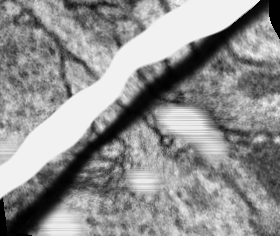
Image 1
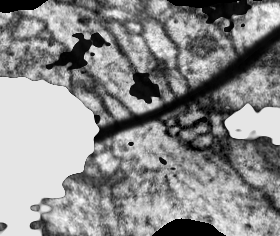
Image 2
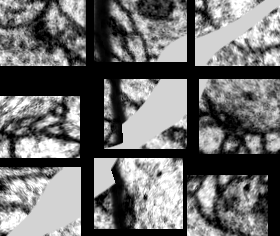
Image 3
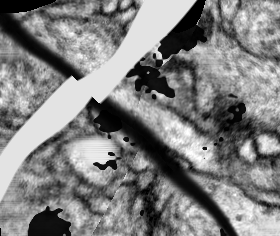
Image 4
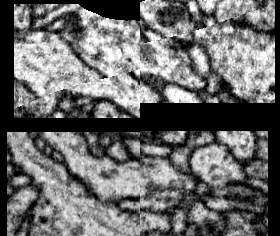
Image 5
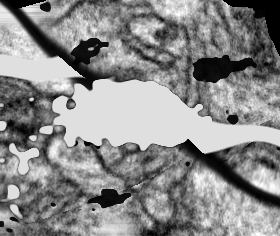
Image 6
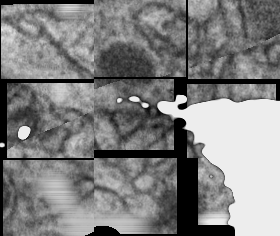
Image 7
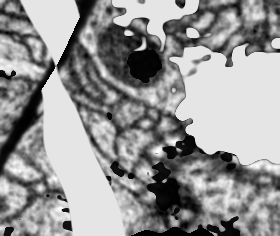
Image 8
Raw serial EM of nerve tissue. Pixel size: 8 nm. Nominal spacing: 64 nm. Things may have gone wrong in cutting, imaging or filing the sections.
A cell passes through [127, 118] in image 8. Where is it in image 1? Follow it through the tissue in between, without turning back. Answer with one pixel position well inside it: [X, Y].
[113, 150]

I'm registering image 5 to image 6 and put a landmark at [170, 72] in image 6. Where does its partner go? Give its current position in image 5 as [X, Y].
[189, 53]

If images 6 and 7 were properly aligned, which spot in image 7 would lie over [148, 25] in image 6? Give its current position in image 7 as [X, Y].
[158, 14]

